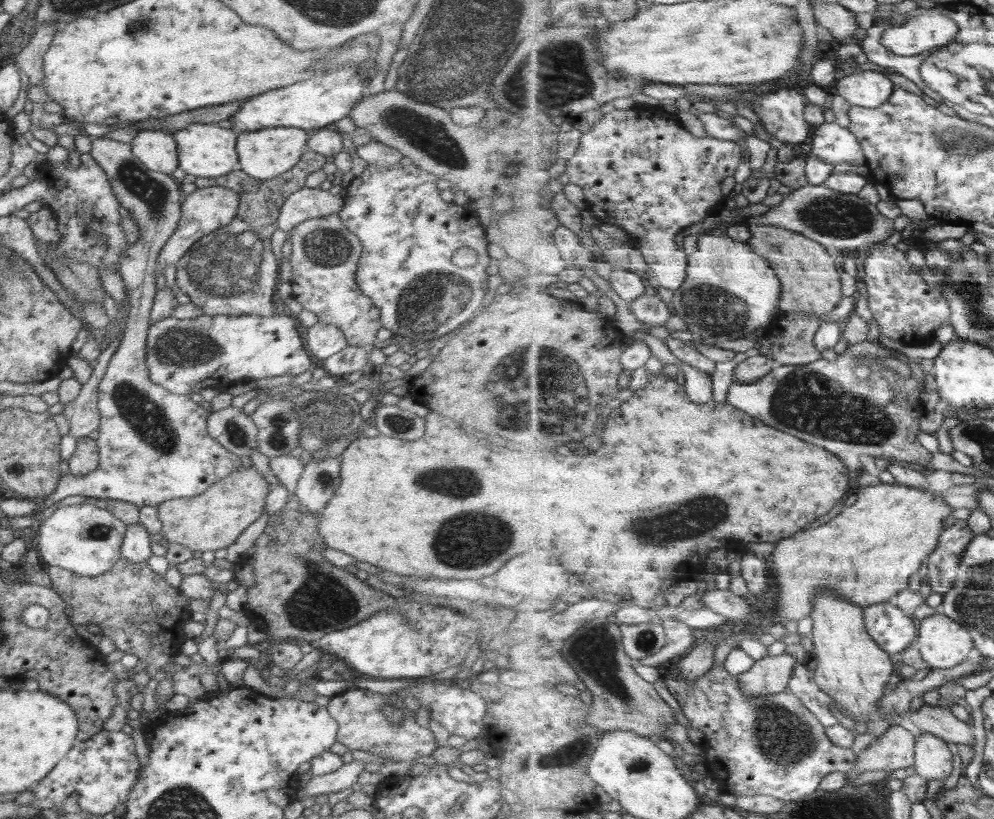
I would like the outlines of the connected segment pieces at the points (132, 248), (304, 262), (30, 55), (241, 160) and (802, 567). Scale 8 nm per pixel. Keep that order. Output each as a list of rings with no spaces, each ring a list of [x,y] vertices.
[[[92,137],[90,155],[107,174],[114,197],[125,209],[130,211],[131,219],[138,226],[138,240],[134,244],[126,244],[118,255],[119,274],[125,285],[126,298],[130,299],[128,320],[115,354],[108,363],[105,375],[98,383],[98,412],[100,426],[95,442],[99,452],[98,468],[82,476],[64,476],[59,478],[54,493],[46,497],[46,504],[59,502],[67,496],[81,495],[96,499],[106,498],[130,502],[139,508],[142,506],[158,506],[162,502],[175,498],[190,498],[204,493],[211,485],[222,481],[240,467],[240,457],[224,446],[220,446],[208,434],[207,417],[209,412],[199,403],[192,401],[184,394],[172,394],[166,388],[154,384],[150,380],[146,366],[146,342],[149,328],[150,311],[157,292],[155,265],[161,249],[170,236],[176,231],[179,220],[182,219],[182,200],[180,200],[181,183],[171,175],[153,171],[142,164],[132,154],[128,143],[105,137]]]
[[[337,214],[310,218],[288,232],[292,255],[288,264],[293,274],[292,296],[304,310],[318,316],[319,322],[337,326],[349,346],[369,349],[376,341],[380,324],[380,310],[372,304],[356,283],[361,243],[340,222]]]
[[[52,22],[41,24],[28,45],[15,58],[20,70],[28,75],[30,84],[44,86],[43,56],[52,42],[54,27]]]
[[[274,126],[274,128],[254,130],[254,132],[240,132],[237,134],[236,142],[238,164],[251,177],[270,180],[290,170],[300,161],[309,137],[308,131],[290,126]]]
[[[898,482],[857,487],[856,492],[857,503],[845,507],[828,523],[777,543],[769,559],[770,575],[779,588],[774,601],[777,608],[769,619],[758,618],[758,624],[787,619],[798,622],[812,616],[814,599],[822,589],[840,593],[862,607],[891,601],[908,589],[908,578],[938,550],[946,520],[954,514],[954,508],[944,498]]]

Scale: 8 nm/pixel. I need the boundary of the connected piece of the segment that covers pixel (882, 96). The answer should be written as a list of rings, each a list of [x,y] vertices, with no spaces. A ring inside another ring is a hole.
[[[856,70],[839,77],[837,91],[854,106],[880,108],[893,97],[897,87],[882,71]]]

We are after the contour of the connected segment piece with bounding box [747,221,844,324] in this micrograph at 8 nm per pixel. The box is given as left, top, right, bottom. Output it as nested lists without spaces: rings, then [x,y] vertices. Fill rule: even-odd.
[[[751,221],[747,224],[755,237],[748,244],[773,264],[774,270],[781,278],[784,291],[781,308],[786,313],[812,314],[818,316],[822,324],[830,323],[830,314],[844,300],[842,276],[834,261],[838,253],[832,252],[820,242],[786,228],[766,224],[756,225]]]

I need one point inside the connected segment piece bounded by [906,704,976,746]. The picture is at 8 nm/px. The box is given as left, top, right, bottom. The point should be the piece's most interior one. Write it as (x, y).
(940, 720)

